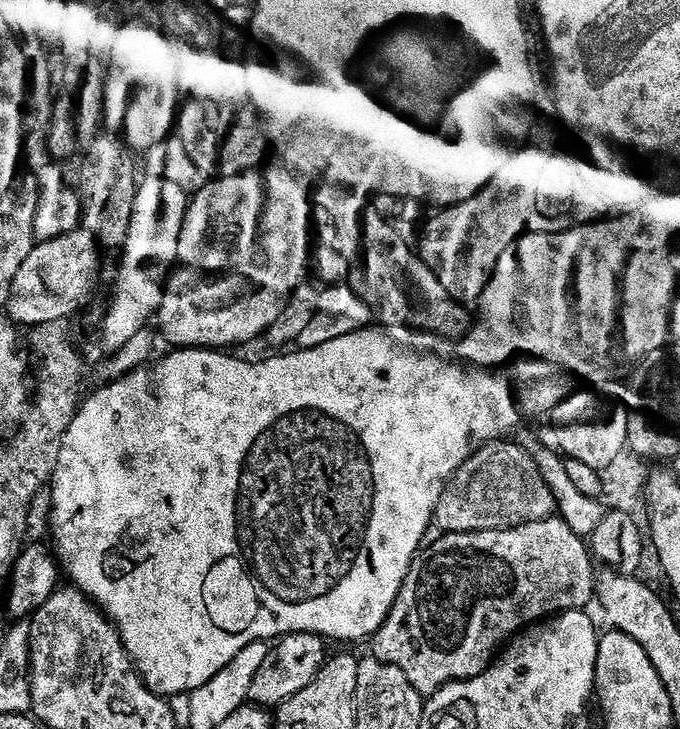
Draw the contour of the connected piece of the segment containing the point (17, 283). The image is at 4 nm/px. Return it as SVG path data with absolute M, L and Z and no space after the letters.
M77 228L73 232L39 242L14 276L11 296L4 305L8 319L22 328L65 320L90 300L100 276L100 251L95 236Z

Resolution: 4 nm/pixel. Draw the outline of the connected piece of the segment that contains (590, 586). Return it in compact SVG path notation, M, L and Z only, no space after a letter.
M564 520L530 522L497 532L450 532L439 538L432 548L425 547L412 561L384 625L370 640L371 655L402 670L406 682L421 697L430 697L457 680L481 676L492 667L506 642L529 626L562 612L587 609L587 604L593 603L598 579L597 573L592 573L594 557L589 545Z

